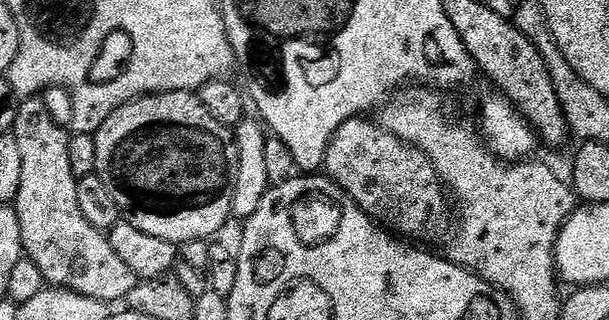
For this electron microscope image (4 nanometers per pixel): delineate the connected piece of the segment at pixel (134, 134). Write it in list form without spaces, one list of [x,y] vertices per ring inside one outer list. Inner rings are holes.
[[[191,91],[159,92],[144,95],[123,105],[111,113],[107,121],[95,132],[96,178],[101,178],[103,186],[113,198],[114,208],[120,211],[124,222],[151,233],[151,237],[163,237],[163,241],[175,244],[190,243],[196,239],[208,241],[222,227],[233,213],[232,184],[237,161],[237,140],[234,132],[223,126],[203,105],[200,94]],[[143,201],[157,209],[122,209],[123,207],[143,207]],[[159,201],[173,201],[177,207],[183,203],[197,207],[191,211],[159,211]]]

